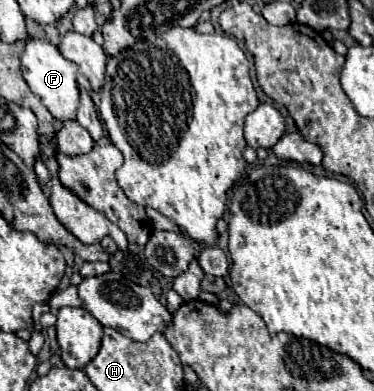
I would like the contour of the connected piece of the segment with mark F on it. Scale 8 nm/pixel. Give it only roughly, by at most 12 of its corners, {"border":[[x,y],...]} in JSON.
{"border":[[28,38],[26,84],[60,122],[78,104],[76,66],[46,38]]}

